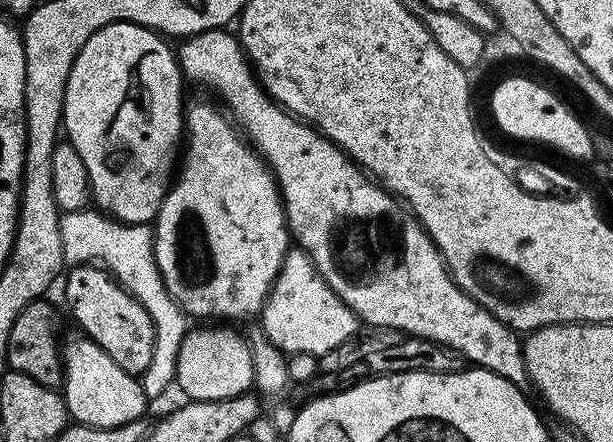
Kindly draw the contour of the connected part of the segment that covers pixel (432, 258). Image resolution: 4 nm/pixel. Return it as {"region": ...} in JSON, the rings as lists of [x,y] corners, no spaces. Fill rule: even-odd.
{"region":[[[225,27],[208,29],[184,38],[180,42],[181,49],[176,50],[177,63],[188,80],[190,77],[206,85],[218,97],[216,100],[231,114],[248,144],[272,169],[277,178],[277,188],[281,191],[285,222],[289,225],[292,240],[312,259],[318,275],[331,291],[366,325],[395,328],[404,335],[446,345],[464,357],[466,362],[489,369],[512,385],[524,386],[529,376],[525,370],[522,338],[456,285],[427,231],[416,217],[406,212],[394,194],[378,184],[360,165],[356,165],[334,141],[328,141],[312,125],[281,108],[265,92],[255,78],[240,40],[234,34],[232,37],[229,31]]]}

